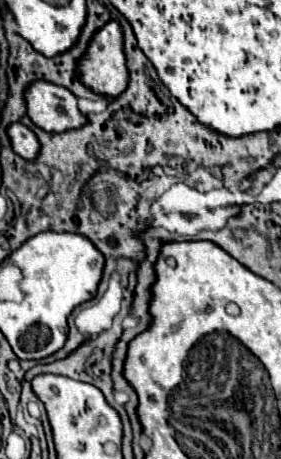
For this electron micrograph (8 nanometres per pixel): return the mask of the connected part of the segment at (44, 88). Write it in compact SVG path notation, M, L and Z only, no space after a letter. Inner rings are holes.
M45 81L31 83L25 99L31 121L45 131L63 133L87 123L87 117L77 107L77 97L65 87Z

